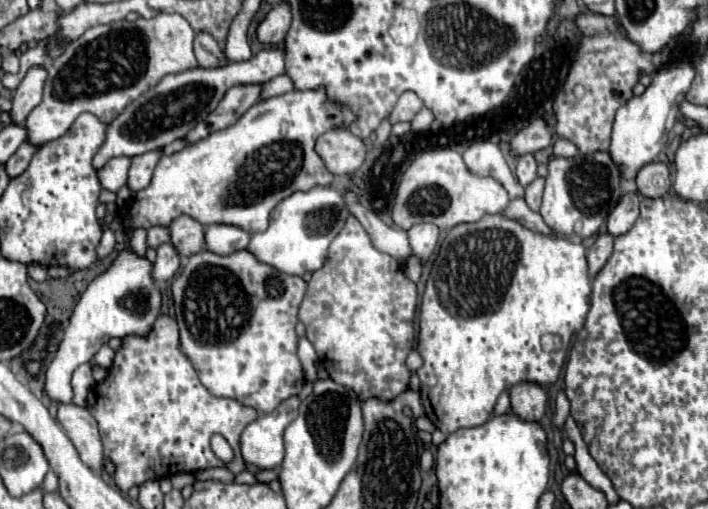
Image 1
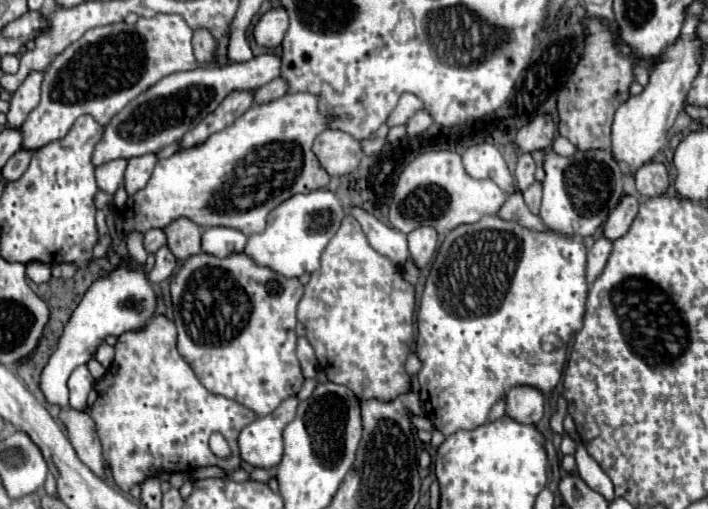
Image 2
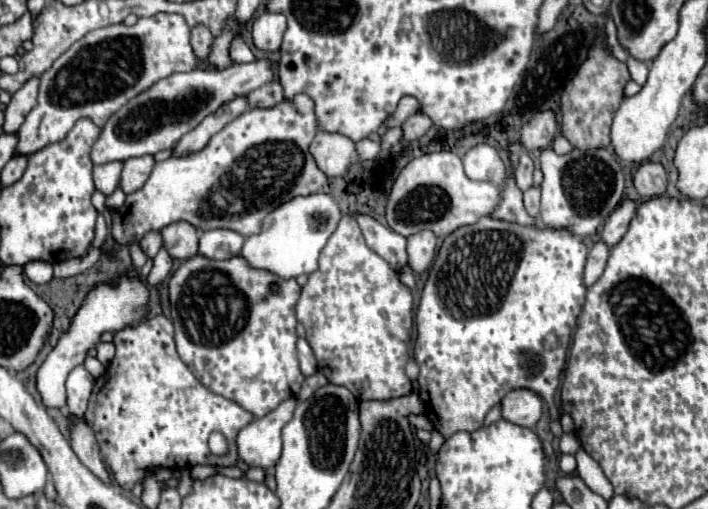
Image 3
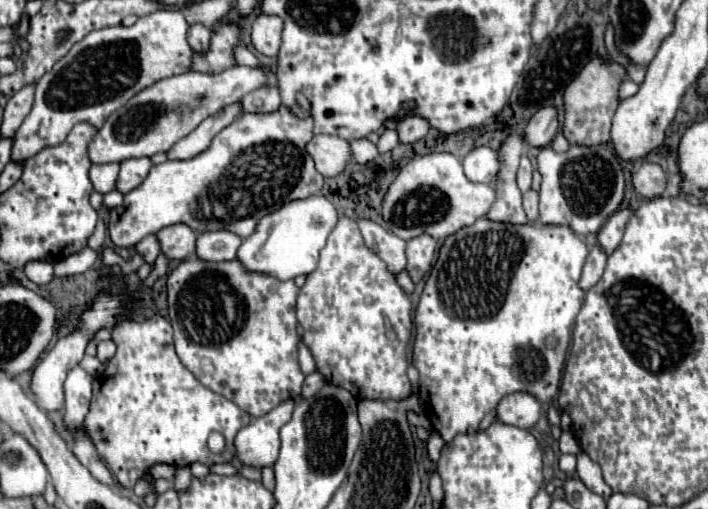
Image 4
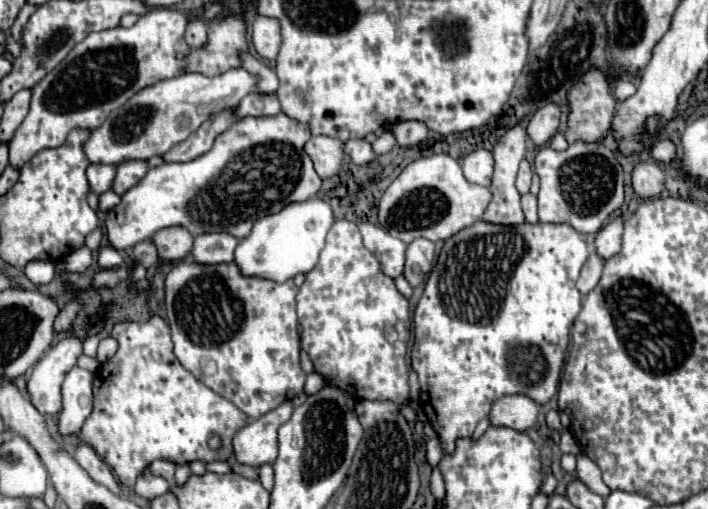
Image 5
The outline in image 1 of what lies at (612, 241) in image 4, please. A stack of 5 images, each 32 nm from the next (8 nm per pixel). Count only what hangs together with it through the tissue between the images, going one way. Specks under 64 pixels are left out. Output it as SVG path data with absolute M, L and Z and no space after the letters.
M628 192L620 198L620 202L616 204L616 208L610 212L608 216L608 224L606 230L612 232L614 236L620 236L624 232L628 232L628 228L632 228L632 224L638 218L638 204L640 204L640 194L638 192Z

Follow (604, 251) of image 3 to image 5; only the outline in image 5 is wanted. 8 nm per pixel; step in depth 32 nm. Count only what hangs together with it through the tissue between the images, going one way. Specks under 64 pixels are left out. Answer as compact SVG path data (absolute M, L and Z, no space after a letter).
M592 252L592 254L588 256L584 268L582 268L580 278L578 278L578 290L580 290L582 294L588 294L588 292L598 284L600 276L602 276L602 268L604 268L604 258L598 256L596 252Z

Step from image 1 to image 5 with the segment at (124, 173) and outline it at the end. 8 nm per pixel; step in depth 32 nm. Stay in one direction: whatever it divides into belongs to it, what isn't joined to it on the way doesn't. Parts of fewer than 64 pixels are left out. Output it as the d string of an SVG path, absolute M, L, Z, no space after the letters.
M90 164L86 176L88 176L88 182L92 186L92 192L102 194L102 192L108 192L112 188L112 182L114 182L114 176L116 176L116 166Z

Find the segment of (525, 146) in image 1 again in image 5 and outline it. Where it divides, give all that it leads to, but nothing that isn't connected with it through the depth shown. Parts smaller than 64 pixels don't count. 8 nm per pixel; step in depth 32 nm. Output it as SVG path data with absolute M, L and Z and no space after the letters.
M548 104L536 110L536 114L530 118L526 126L526 132L532 144L542 146L552 140L552 136L558 132L558 126L560 126L560 108L554 104Z

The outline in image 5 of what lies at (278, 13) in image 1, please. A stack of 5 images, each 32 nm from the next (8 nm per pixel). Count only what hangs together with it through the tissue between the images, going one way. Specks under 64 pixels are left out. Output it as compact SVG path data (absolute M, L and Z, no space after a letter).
M256 16L252 24L252 44L264 58L274 60L280 48L280 22L268 16Z

